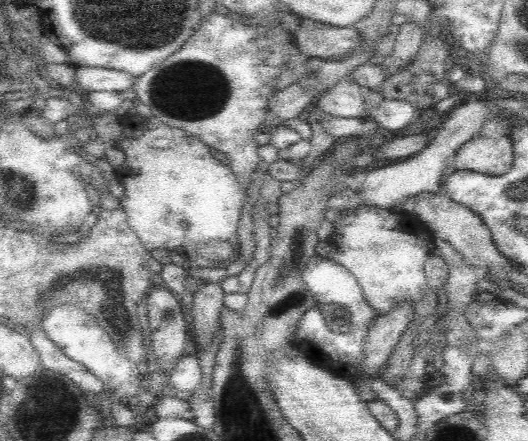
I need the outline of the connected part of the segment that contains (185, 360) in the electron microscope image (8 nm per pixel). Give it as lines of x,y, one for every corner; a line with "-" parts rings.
182,355
169,370
168,384
178,392
186,391
192,394
201,382
202,372
198,355

